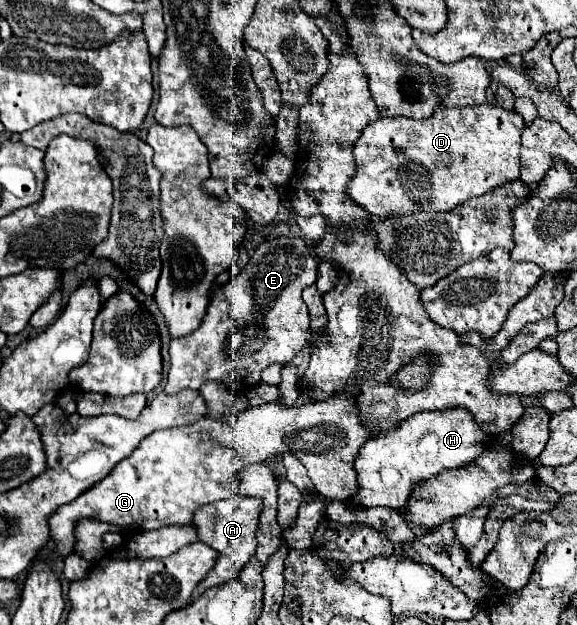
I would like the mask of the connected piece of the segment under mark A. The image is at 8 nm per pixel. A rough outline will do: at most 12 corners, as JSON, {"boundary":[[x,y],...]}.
{"boundary":[[232,496],[194,514],[200,542],[218,552],[194,588],[234,580],[256,552],[260,500]]}

